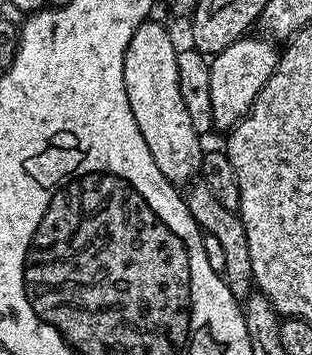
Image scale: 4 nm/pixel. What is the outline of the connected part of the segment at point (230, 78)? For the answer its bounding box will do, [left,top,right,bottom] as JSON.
[209,39,278,129]

